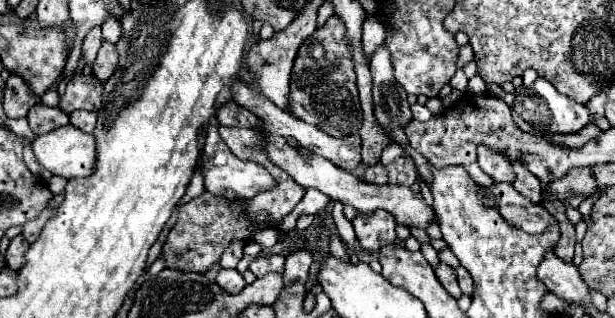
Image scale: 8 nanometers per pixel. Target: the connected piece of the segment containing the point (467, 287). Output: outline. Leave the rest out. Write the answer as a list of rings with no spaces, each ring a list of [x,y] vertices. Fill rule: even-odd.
[[[458,266],[456,270],[456,278],[458,278],[458,284],[460,284],[460,290],[464,292],[464,294],[470,294],[474,288],[472,288],[472,278],[470,278],[470,272],[466,270],[466,268],[462,268],[462,266]]]

